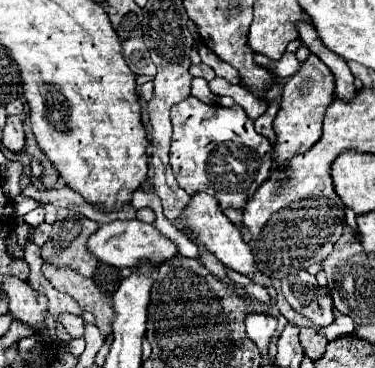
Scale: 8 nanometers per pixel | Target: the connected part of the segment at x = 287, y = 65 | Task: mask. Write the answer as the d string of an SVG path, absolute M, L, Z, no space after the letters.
M285 53L279 61L273 61L273 59L267 59L265 55L255 55L253 59L257 65L265 67L267 71L271 71L275 77L283 79L283 77L291 77L299 71L299 61L295 57L295 53Z

